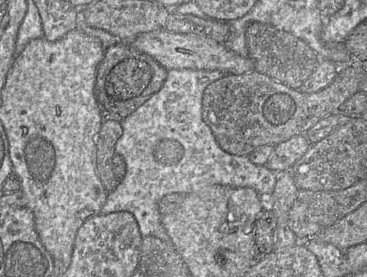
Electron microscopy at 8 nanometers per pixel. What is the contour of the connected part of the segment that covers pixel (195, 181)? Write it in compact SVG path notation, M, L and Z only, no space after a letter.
M170 69L167 71L166 79L162 87L160 88L160 90L155 94L153 94L132 114L130 114L126 118L123 118L123 120L120 122L123 129L123 134L116 142L115 153L124 158L126 163L126 173L124 178L120 181L119 185L116 187L116 189L108 193L106 202L101 208L100 214L107 215L115 212L120 212L120 211L129 212L135 217L138 223L140 233L142 234L143 237L154 236L172 246L170 238L161 222L161 213L159 211L159 202L166 195L174 194L174 193L186 195L188 193L197 191L203 187L210 186L210 185L223 185L223 186L230 186L230 187L250 187L254 189L261 196L261 199L264 202L266 207L267 198L270 197L270 195L272 194L276 184L277 172L270 170L265 165L253 164L248 159L247 156L233 155L224 151L217 143L211 128L205 123L205 121L202 118L202 98L203 98L203 92L205 88L212 82L223 77L224 75L227 75L227 74L224 74L217 70Z

